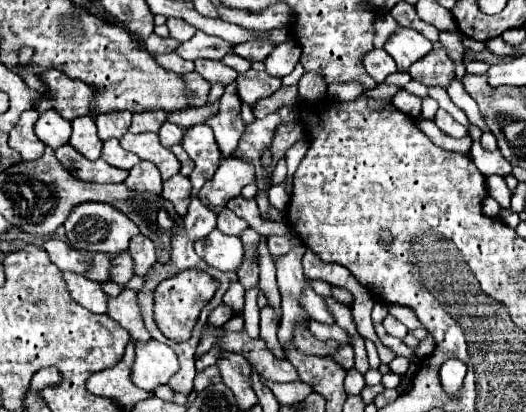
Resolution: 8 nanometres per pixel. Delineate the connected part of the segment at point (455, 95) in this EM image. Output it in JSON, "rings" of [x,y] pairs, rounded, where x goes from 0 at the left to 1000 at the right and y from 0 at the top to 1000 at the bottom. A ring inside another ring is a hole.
{"rings":[[[869,187],[861,192],[861,201],[854,201],[850,226],[854,226],[857,245],[888,279],[888,289],[892,289],[899,303],[907,303],[914,318],[930,318],[930,313],[922,308],[922,294],[918,294],[911,265],[907,265],[907,250],[899,250],[899,240],[888,231],[888,221],[880,216],[880,206],[876,206],[876,197],[873,197]]]}

